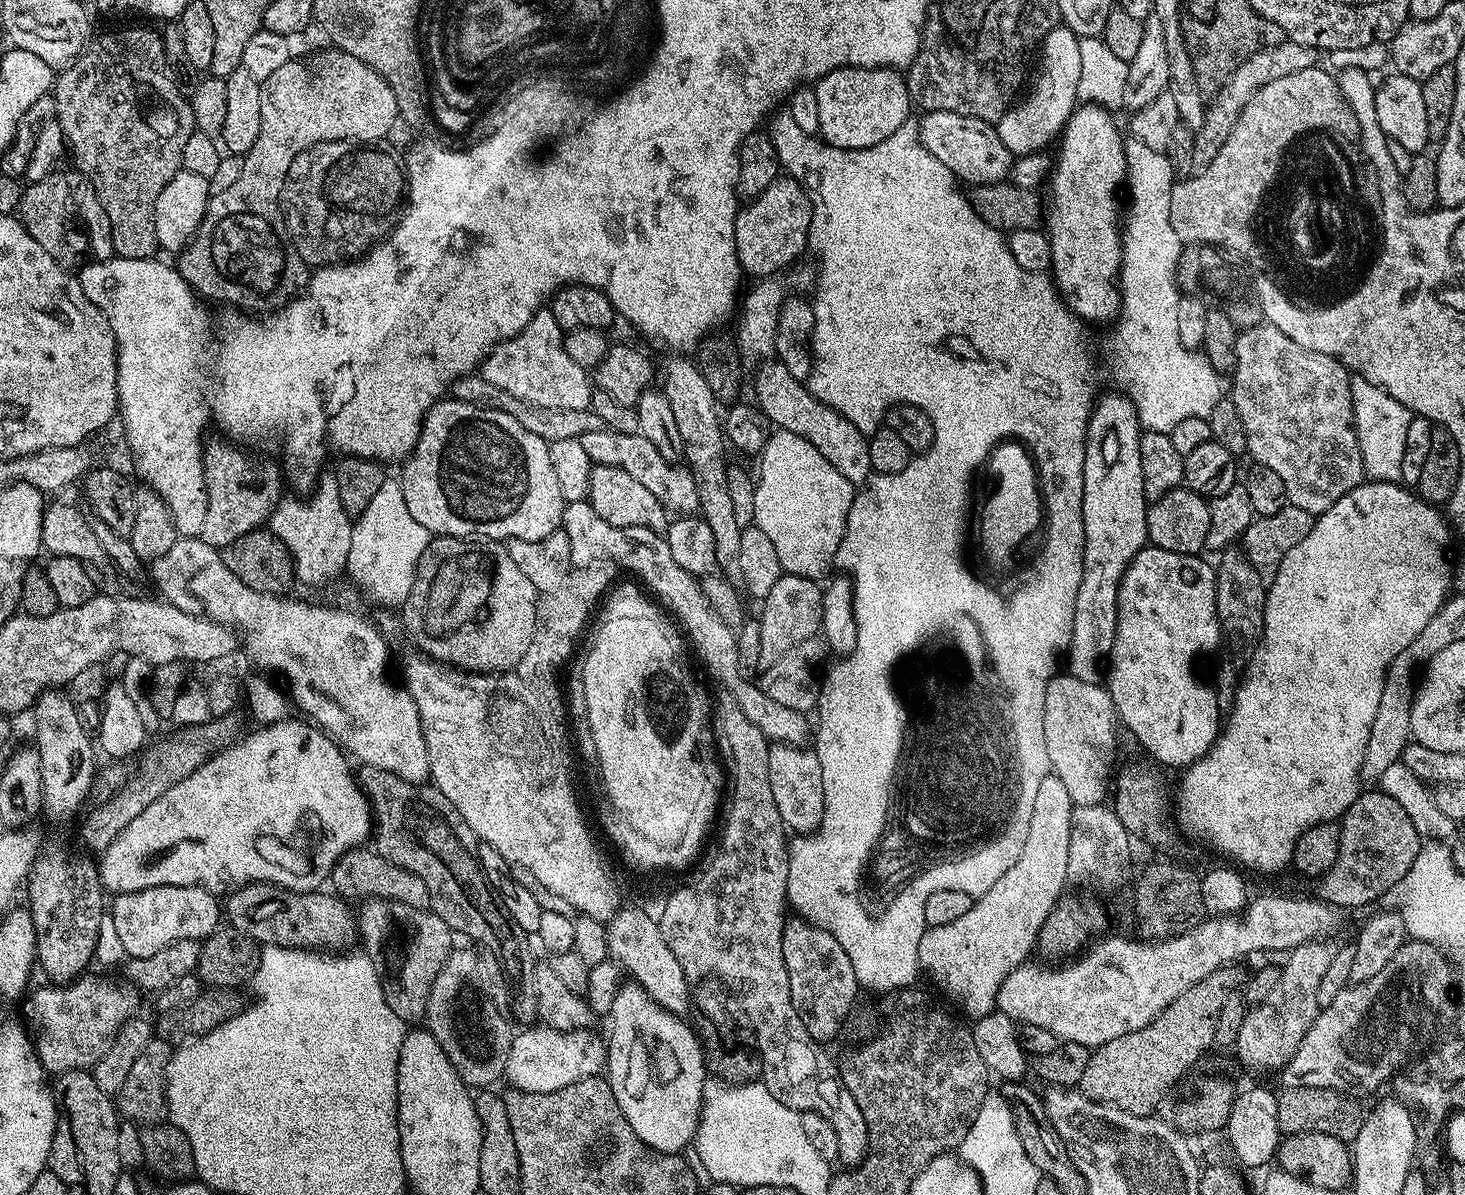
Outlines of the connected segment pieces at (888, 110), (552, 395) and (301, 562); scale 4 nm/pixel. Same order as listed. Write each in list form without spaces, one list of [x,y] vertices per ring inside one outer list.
[[[839,68],[821,76],[814,87],[818,98],[819,135],[825,144],[833,144],[836,148],[869,148],[890,138],[894,130],[909,123],[908,108],[911,109],[913,103],[903,71],[894,68]]]
[[[551,307],[539,308],[514,338],[497,344],[484,358],[482,375],[486,382],[522,398],[522,402],[546,410],[586,410],[592,407],[593,381],[578,362],[566,354],[564,332],[554,319]]]
[[[321,475],[311,498],[296,499],[300,500],[281,499],[272,511],[270,531],[288,547],[292,565],[296,568],[297,581],[301,585],[322,584],[335,576],[343,577],[348,567],[353,521],[342,506],[342,498],[338,498],[335,475]]]

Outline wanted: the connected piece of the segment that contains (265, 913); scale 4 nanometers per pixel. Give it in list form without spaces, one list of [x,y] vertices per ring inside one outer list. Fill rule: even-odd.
[[[243,884],[226,900],[226,920],[231,927],[245,932],[264,946],[344,950],[358,936],[358,920],[349,901],[327,891],[291,892],[275,884]],[[328,895],[328,896],[327,896]]]

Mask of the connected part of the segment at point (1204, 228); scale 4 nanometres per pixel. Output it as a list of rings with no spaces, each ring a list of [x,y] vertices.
[[[1320,67],[1298,70],[1298,74],[1286,74],[1286,78],[1266,82],[1266,86],[1246,102],[1242,114],[1238,114],[1238,122],[1234,122],[1234,130],[1230,130],[1226,142],[1222,142],[1222,150],[1218,150],[1214,162],[1210,162],[1206,170],[1173,183],[1170,226],[1174,226],[1181,245],[1211,244],[1228,254],[1237,252],[1240,258],[1253,255],[1249,216],[1275,172],[1281,149],[1301,129],[1332,124],[1347,154],[1359,149],[1358,118],[1354,118],[1354,110],[1350,110],[1346,98],[1342,98],[1337,77]]]

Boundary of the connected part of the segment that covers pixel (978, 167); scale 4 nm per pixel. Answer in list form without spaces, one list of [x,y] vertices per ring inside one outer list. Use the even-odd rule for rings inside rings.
[[[950,110],[924,112],[918,120],[920,144],[942,162],[957,181],[977,184],[999,184],[1007,177],[1014,159],[1010,150],[1002,146],[995,127],[989,121],[970,118],[966,114],[950,114]]]

